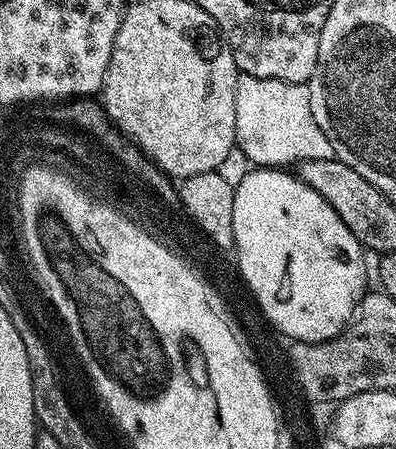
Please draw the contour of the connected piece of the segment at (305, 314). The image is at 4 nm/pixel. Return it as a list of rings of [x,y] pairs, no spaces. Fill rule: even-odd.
[[[254,168],[250,171],[252,171],[251,174],[244,175],[240,180],[237,179],[234,187],[234,203],[232,204],[234,250],[236,251],[236,261],[241,278],[275,330],[286,333],[298,341],[327,342],[328,339],[335,338],[337,334],[342,333],[354,321],[362,305],[362,297],[368,293],[368,286],[366,286],[367,251],[362,243],[356,240],[356,236],[348,228],[348,224],[344,224],[344,220],[340,220],[336,208],[332,208],[332,204],[328,204],[328,200],[324,200],[324,196],[320,196],[320,192],[308,188],[308,184],[301,182],[289,169]]]

